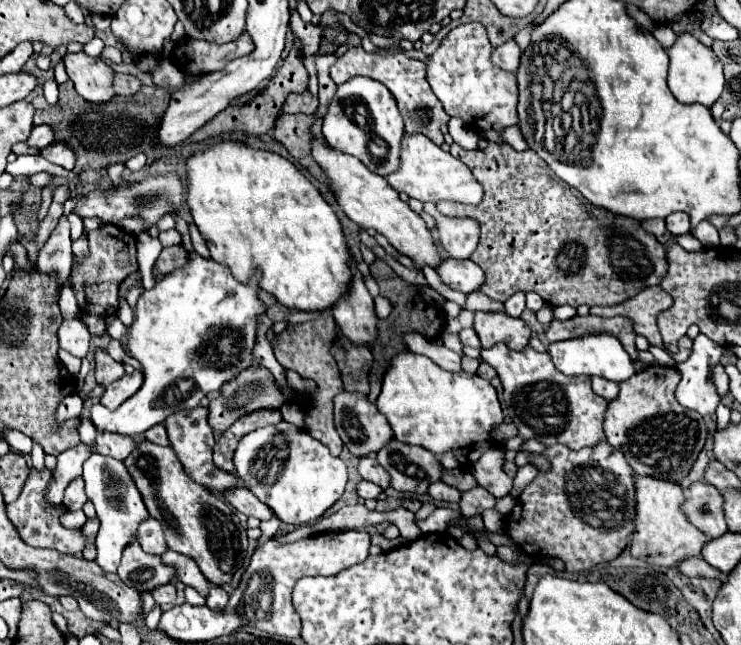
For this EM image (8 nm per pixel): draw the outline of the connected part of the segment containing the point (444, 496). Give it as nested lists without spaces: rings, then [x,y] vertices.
[[[437,481],[437,483],[431,483],[429,485],[429,491],[427,491],[433,499],[439,499],[439,501],[451,501],[451,503],[457,503],[459,499],[459,489],[443,483],[443,481]]]

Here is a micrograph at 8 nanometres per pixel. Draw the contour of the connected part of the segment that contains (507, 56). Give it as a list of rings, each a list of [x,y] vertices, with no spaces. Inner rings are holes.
[[[515,41],[503,43],[501,47],[495,47],[491,53],[493,65],[497,65],[499,69],[505,69],[505,71],[517,71],[519,57],[521,57],[521,49],[517,47]]]

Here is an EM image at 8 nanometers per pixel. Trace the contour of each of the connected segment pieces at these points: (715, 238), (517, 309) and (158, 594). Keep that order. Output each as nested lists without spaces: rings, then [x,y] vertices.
[[[701,221],[701,223],[697,225],[695,237],[697,237],[705,247],[717,247],[717,245],[721,245],[721,243],[719,243],[719,233],[717,233],[717,229],[715,229],[711,223],[707,223],[707,221]]]
[[[515,293],[515,295],[511,295],[505,303],[505,311],[509,313],[509,315],[513,315],[513,317],[519,317],[521,313],[523,313],[523,309],[525,309],[525,293]]]
[[[171,583],[167,585],[159,585],[157,589],[151,591],[153,599],[159,603],[159,605],[169,605],[173,599],[175,599],[175,587]]]

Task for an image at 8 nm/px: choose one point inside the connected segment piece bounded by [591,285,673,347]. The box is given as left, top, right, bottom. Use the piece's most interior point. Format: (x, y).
(642, 309)

